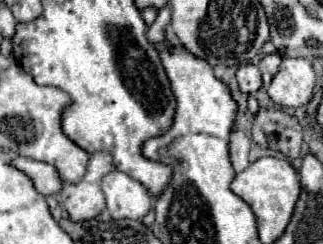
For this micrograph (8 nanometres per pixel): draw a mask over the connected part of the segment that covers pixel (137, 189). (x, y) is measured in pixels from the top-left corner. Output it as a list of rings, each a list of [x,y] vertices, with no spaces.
[[[118,170],[102,178],[102,190],[106,194],[106,208],[114,220],[142,220],[154,202],[144,184]]]

